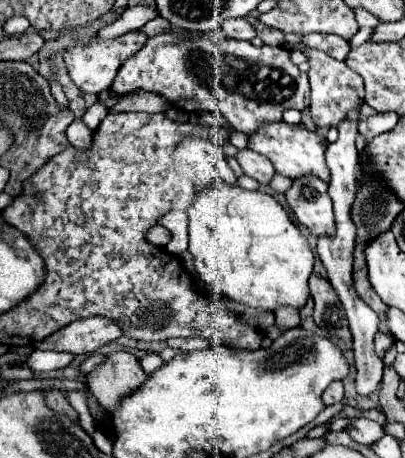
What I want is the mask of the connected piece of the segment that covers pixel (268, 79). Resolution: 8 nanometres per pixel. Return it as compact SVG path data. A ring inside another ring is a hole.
M163 32L145 42L145 46L129 56L111 90L119 96L137 90L155 92L171 104L183 106L187 112L219 110L235 130L255 132L259 122L281 120L285 108L303 110L309 106L309 80L281 46L253 46L231 38L217 40L211 32Z

